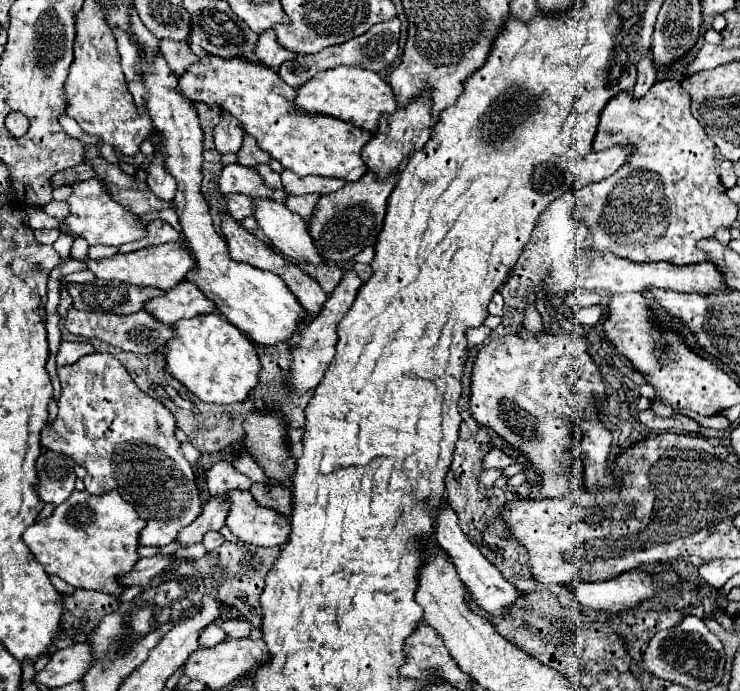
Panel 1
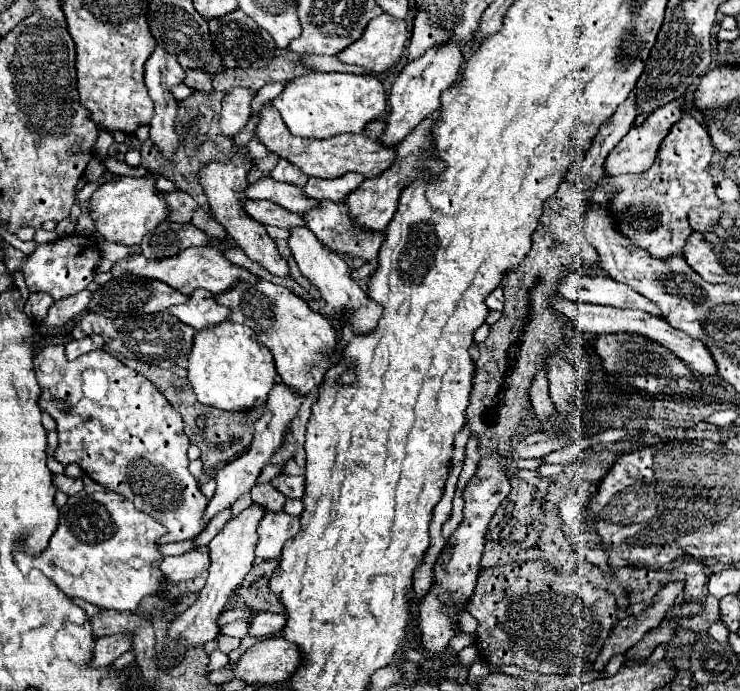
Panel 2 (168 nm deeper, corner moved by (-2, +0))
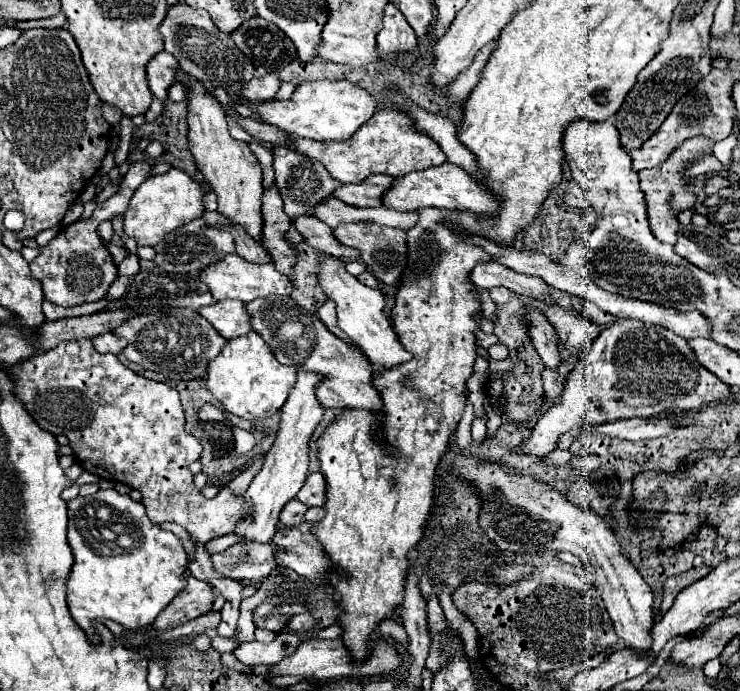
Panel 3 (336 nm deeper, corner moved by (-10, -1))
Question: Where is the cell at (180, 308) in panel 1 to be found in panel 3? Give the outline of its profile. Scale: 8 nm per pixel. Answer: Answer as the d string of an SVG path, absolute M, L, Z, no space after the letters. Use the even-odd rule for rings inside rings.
M218 300L212 306L198 308L196 310L202 318L206 318L220 336L238 338L248 334L250 328L250 316L244 310L244 304L240 300Z

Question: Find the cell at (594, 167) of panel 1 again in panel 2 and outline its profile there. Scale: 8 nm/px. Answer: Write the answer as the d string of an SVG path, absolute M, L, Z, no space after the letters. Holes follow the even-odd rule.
M676 99L674 103L666 103L666 107L660 107L658 111L654 111L654 115L650 115L640 127L632 127L622 137L622 141L610 151L610 155L608 155L608 159L604 163L606 173L610 173L610 175L644 173L654 163L662 139L668 135L668 131L672 129L672 125L682 119L682 113L684 113L684 99Z

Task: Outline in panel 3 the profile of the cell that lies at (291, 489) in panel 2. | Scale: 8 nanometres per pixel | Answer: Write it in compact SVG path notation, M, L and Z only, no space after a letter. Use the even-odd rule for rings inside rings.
M314 472L314 474L308 474L306 484L300 488L296 498L306 506L322 506L324 498L326 498L324 494L326 494L324 476L320 472Z

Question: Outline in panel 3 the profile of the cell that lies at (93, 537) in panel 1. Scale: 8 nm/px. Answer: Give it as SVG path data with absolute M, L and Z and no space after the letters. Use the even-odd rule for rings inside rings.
M114 488L98 490L92 496L78 496L68 502L68 544L74 554L74 564L66 580L66 604L74 622L92 636L94 620L114 620L126 630L140 630L154 622L154 618L172 602L172 598L186 588L184 566L188 562L182 542L176 534L152 524L142 502L132 500L128 494L120 494ZM128 534L134 538L130 548L118 546L118 536Z

